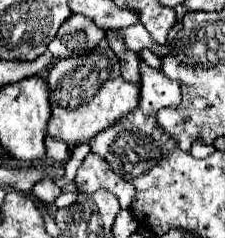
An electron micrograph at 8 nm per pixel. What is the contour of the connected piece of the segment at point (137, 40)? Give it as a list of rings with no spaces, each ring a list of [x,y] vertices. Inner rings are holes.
[[[142,23],[132,25],[132,27],[126,27],[122,33],[124,33],[126,47],[132,49],[134,53],[140,53],[142,49],[150,49],[154,55],[164,57],[164,45],[158,45],[158,43],[148,35],[148,31],[144,29]]]

